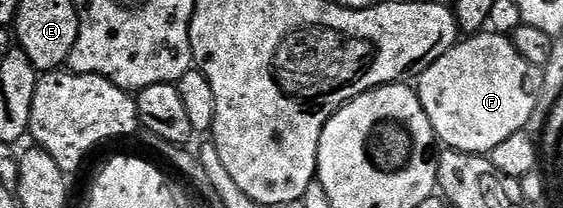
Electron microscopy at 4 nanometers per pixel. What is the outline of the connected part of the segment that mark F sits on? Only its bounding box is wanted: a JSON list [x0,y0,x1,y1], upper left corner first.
[415,30,542,154]

